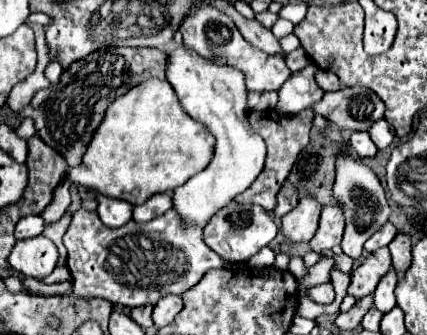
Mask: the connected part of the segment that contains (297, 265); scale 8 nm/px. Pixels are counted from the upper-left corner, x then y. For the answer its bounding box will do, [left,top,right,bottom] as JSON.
[288,256,308,280]

